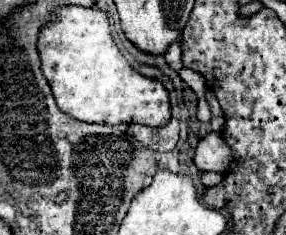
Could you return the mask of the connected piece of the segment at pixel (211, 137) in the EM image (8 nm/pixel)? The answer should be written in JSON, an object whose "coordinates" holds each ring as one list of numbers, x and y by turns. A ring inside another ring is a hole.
{"coordinates":[[210,132,198,142,194,164,200,170,212,170,212,172,226,172,234,162,232,148,228,148,226,140,220,132]]}

